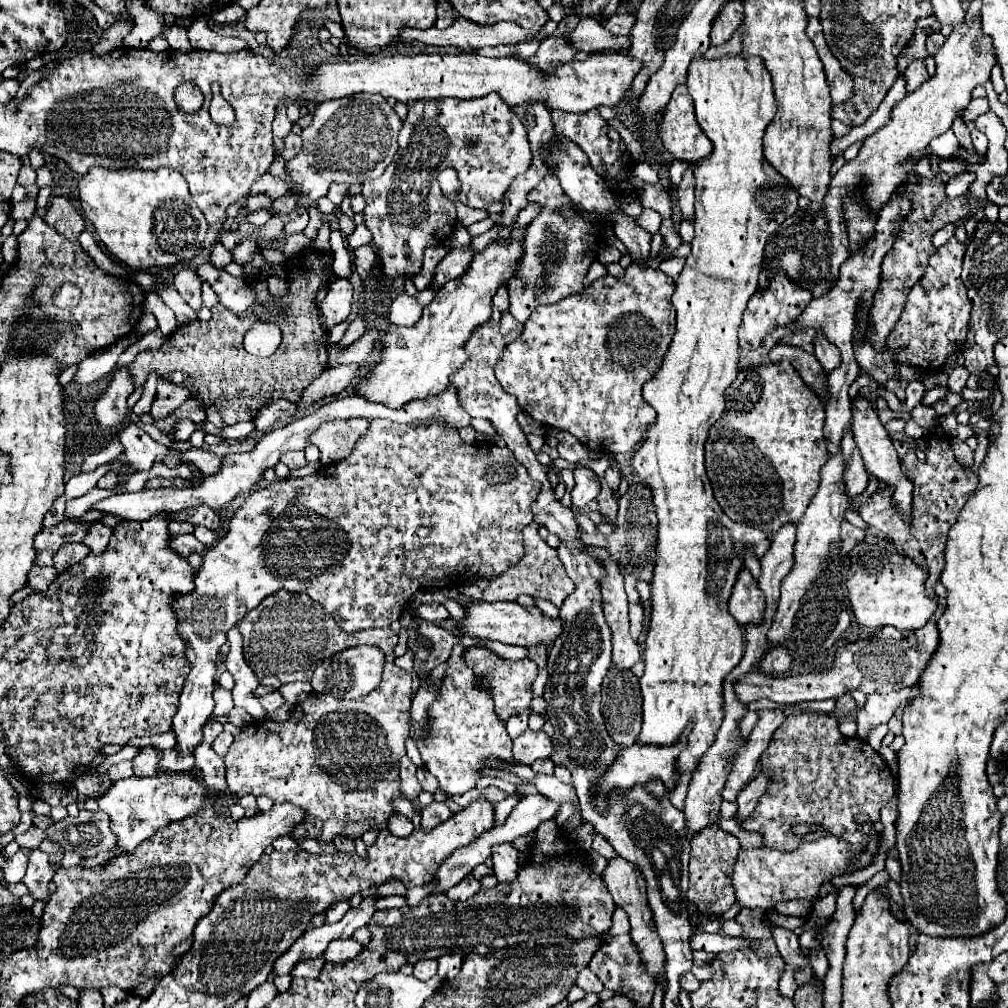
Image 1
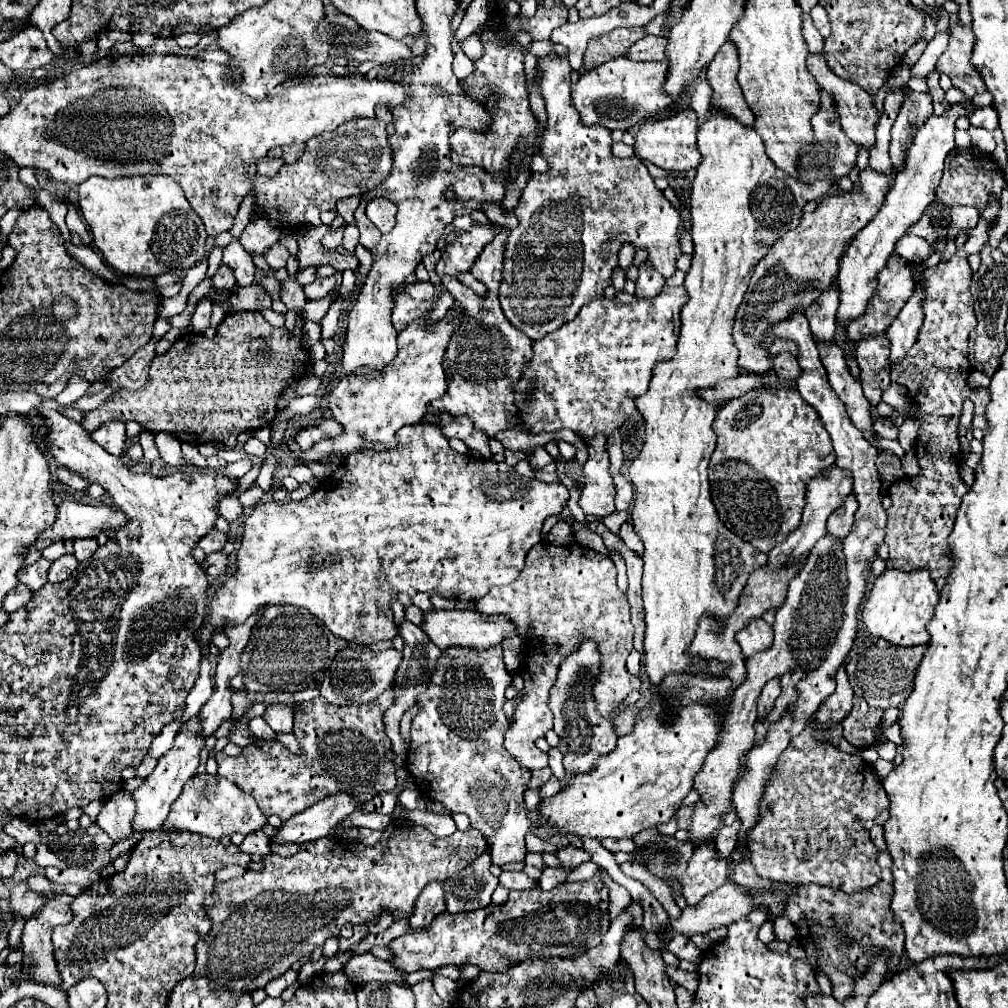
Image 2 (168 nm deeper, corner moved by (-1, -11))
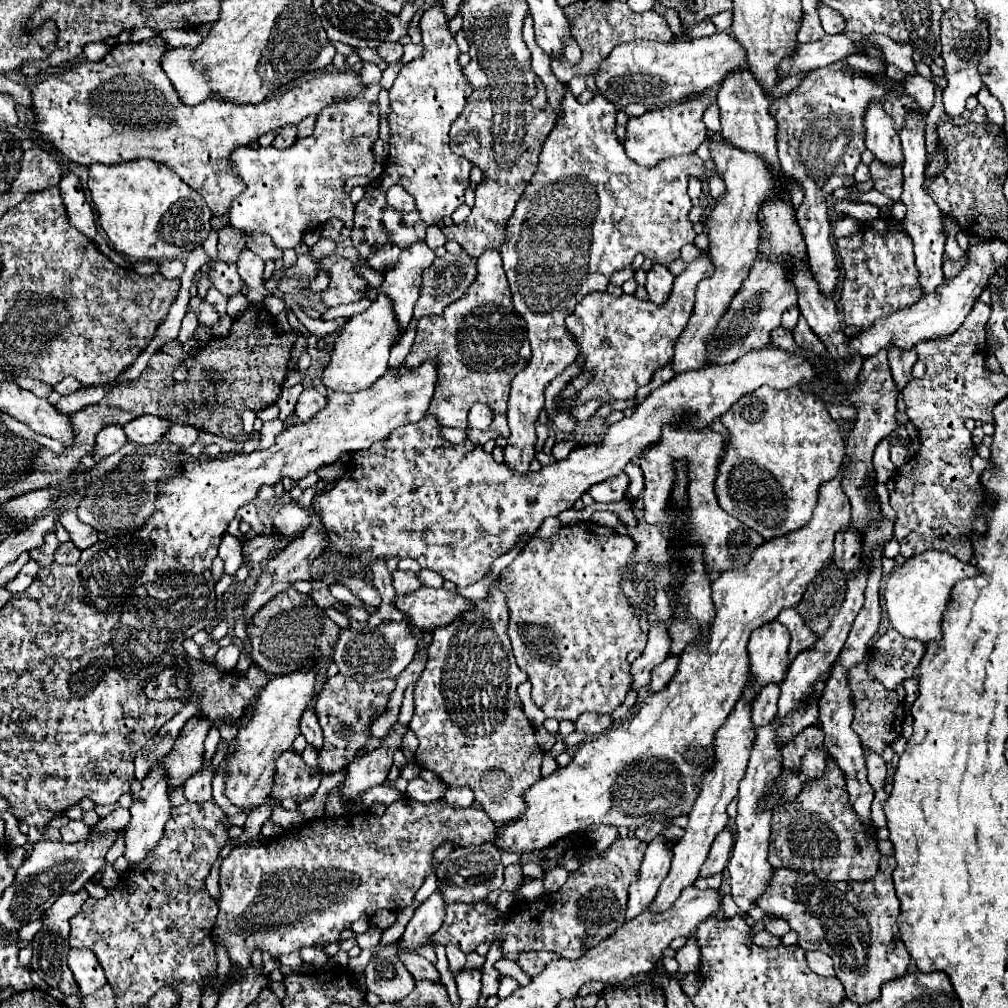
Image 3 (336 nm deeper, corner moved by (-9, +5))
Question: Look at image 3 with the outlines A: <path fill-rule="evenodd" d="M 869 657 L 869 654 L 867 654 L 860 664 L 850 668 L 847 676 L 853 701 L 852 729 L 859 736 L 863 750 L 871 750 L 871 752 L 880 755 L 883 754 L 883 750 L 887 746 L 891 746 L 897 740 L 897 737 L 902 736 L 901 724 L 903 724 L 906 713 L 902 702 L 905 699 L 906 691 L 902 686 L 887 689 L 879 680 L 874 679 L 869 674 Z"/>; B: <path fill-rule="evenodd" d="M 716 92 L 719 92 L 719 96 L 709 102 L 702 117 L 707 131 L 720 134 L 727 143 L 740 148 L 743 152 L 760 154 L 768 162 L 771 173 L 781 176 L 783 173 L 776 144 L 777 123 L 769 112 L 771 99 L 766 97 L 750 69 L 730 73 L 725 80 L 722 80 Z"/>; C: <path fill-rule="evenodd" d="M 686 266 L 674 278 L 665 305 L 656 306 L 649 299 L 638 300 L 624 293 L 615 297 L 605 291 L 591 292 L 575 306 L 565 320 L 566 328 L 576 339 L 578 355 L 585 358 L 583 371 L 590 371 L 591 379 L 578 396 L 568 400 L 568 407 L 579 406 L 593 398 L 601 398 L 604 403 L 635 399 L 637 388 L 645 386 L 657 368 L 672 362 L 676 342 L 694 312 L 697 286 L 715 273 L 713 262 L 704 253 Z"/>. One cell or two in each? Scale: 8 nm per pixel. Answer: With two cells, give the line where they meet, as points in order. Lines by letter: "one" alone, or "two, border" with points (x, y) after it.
A: one
B: two, border (714, 100), (719, 110), (721, 134)
C: one

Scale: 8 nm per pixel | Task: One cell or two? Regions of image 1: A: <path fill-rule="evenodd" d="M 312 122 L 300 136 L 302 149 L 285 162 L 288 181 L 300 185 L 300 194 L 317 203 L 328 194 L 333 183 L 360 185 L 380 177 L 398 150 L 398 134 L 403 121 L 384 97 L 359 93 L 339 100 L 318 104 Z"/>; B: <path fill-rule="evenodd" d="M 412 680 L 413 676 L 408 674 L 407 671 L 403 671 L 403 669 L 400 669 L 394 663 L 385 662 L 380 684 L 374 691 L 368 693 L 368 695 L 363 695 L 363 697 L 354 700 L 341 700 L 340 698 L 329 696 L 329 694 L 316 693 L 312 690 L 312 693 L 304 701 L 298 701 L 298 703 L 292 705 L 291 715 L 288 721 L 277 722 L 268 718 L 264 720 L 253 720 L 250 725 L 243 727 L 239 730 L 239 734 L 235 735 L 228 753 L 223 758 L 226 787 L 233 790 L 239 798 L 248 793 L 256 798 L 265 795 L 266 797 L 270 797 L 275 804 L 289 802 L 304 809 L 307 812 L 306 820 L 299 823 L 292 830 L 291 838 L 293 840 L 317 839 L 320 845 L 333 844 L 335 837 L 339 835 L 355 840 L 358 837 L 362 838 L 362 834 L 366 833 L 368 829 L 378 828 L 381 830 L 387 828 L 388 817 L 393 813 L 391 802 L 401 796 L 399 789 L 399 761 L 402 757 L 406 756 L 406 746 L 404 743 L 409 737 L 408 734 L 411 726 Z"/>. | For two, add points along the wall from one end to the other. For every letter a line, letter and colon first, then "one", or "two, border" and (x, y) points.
A: one
B: one

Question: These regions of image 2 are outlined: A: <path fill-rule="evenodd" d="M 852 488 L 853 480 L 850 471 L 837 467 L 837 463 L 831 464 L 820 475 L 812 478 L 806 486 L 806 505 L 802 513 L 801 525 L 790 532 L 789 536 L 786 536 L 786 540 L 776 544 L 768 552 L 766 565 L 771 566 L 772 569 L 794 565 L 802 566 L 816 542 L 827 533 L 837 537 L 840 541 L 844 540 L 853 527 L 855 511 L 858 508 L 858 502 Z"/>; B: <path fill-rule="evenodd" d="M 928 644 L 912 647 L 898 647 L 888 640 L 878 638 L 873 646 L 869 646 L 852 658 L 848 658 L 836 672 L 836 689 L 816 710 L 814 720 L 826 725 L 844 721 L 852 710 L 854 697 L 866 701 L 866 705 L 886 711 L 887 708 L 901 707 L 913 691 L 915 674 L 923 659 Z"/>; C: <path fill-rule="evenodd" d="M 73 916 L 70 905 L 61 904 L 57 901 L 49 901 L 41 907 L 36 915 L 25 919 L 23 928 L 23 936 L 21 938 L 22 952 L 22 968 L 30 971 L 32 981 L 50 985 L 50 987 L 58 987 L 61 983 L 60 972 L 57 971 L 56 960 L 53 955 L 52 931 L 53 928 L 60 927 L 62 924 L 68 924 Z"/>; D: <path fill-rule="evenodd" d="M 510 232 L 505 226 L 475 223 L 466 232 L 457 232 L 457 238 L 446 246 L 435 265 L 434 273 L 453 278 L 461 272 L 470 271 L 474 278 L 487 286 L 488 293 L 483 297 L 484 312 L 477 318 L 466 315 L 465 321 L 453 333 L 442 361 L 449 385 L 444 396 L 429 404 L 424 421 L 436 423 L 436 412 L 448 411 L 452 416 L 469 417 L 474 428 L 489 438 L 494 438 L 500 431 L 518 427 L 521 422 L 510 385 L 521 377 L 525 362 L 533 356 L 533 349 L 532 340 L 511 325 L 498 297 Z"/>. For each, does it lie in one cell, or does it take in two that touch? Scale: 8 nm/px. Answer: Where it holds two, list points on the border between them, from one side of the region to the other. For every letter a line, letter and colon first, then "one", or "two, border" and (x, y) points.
A: two, border (851, 490), (843, 502), (828, 516), (826, 520), (827, 532)
B: two, border (844, 665), (848, 684), (854, 696)
C: one
D: two, border (494, 226), (495, 234), (493, 238), (478, 254), (470, 270)

